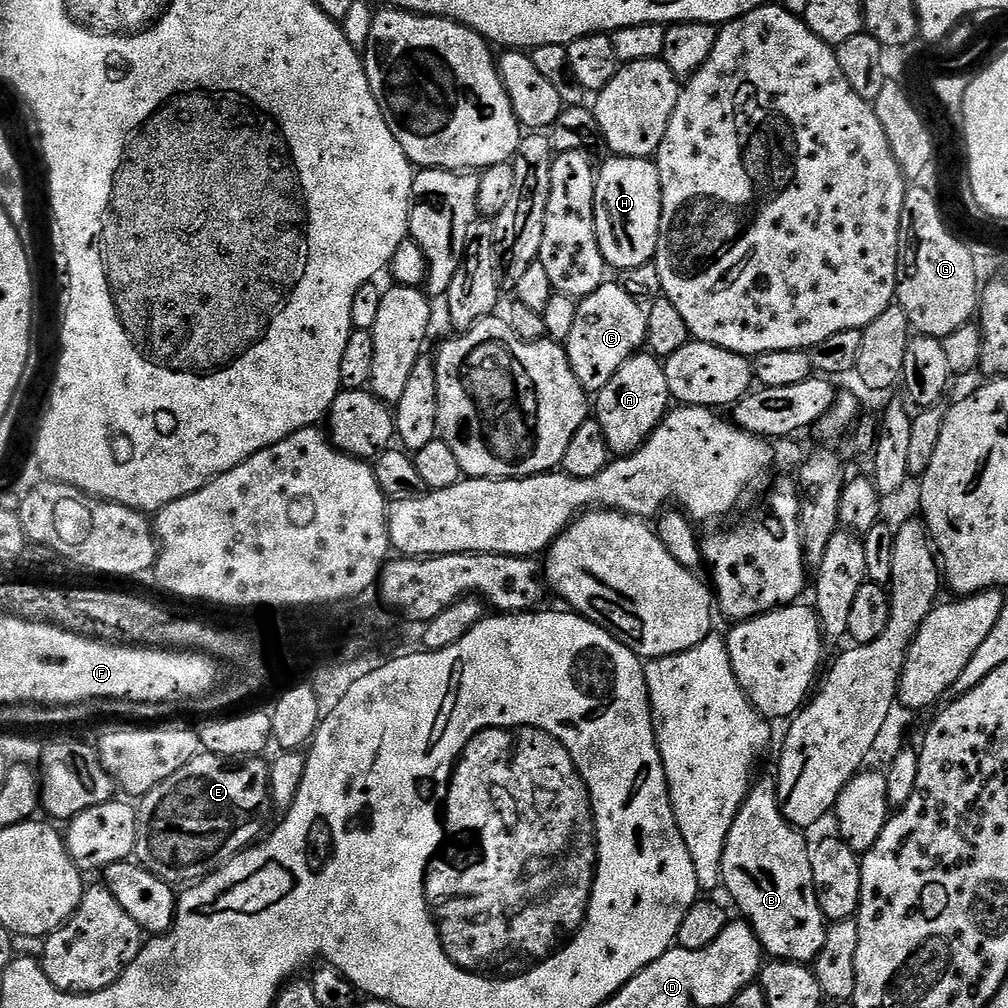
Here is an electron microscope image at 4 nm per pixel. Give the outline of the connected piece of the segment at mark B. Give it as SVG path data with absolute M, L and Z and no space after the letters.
M757 779L730 826L730 834L724 843L720 879L723 891L728 891L733 902L744 911L741 912L743 919L756 931L760 947L771 959L811 965L822 950L828 924L818 906L814 870L810 870L810 844L804 841L804 836L805 833L782 814L776 797L776 780Z

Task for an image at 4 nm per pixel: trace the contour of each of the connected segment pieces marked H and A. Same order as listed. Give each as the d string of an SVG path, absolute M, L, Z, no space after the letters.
M613 155L601 164L596 174L596 233L605 265L623 270L653 263L662 222L662 190L655 163L643 156Z
M641 350L626 361L594 396L594 418L606 434L609 453L617 457L637 452L650 438L652 431L664 421L673 403L670 386L666 386L663 363L647 350Z

